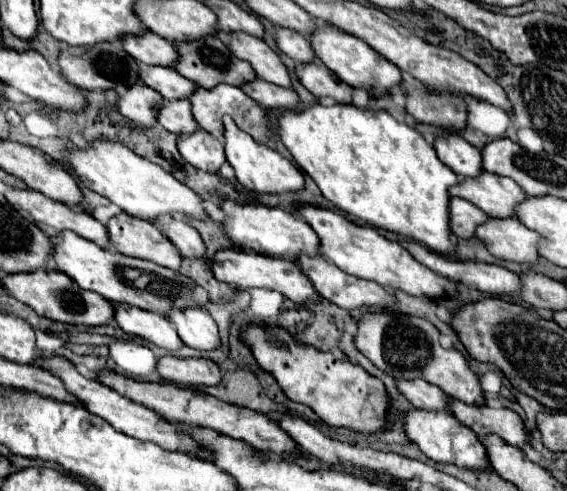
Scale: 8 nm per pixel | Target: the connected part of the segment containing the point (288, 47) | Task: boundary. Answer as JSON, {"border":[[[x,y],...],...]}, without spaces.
{"border":[[[275,28],[275,44],[277,48],[287,54],[289,58],[293,58],[295,62],[317,62],[313,60],[313,52],[309,52],[309,40],[305,40],[305,36],[289,30],[289,28]]]}

